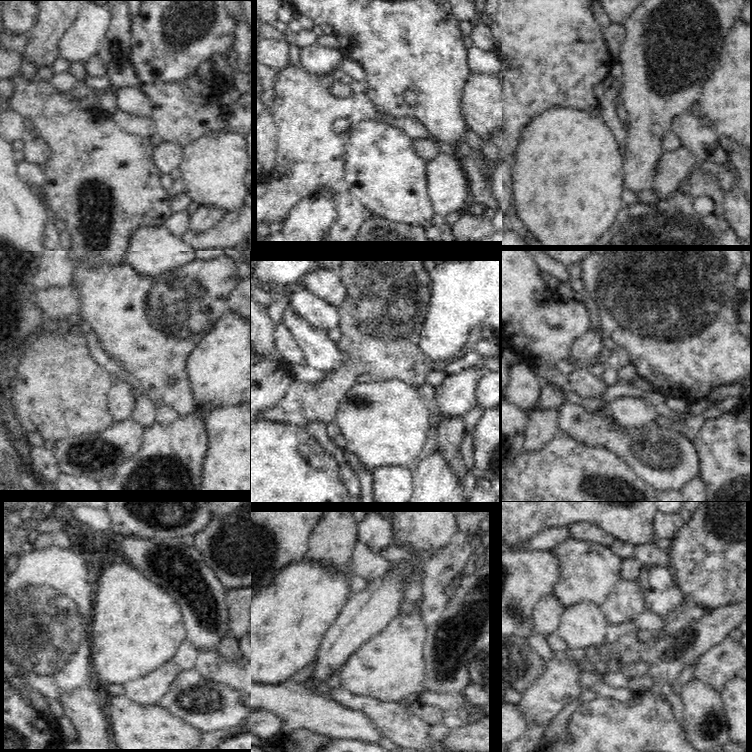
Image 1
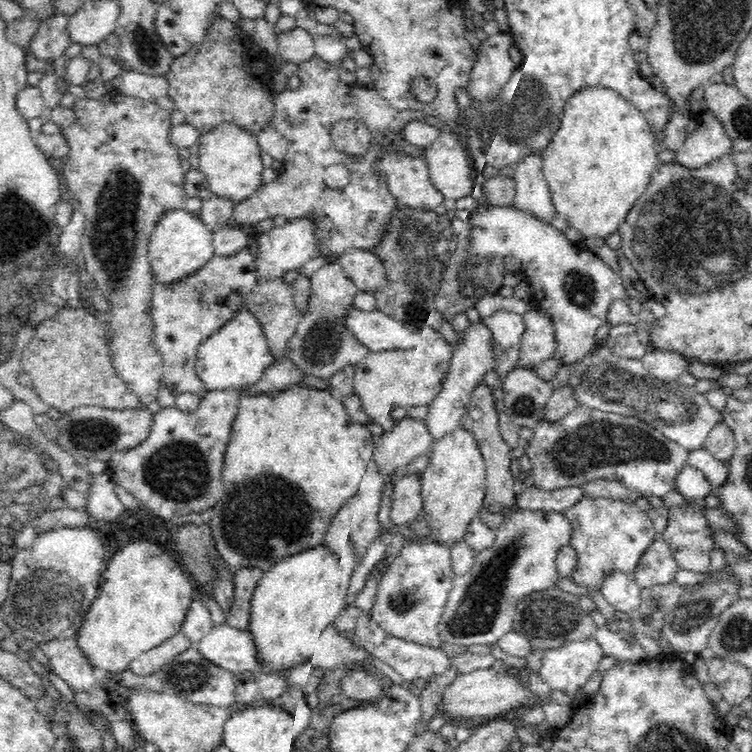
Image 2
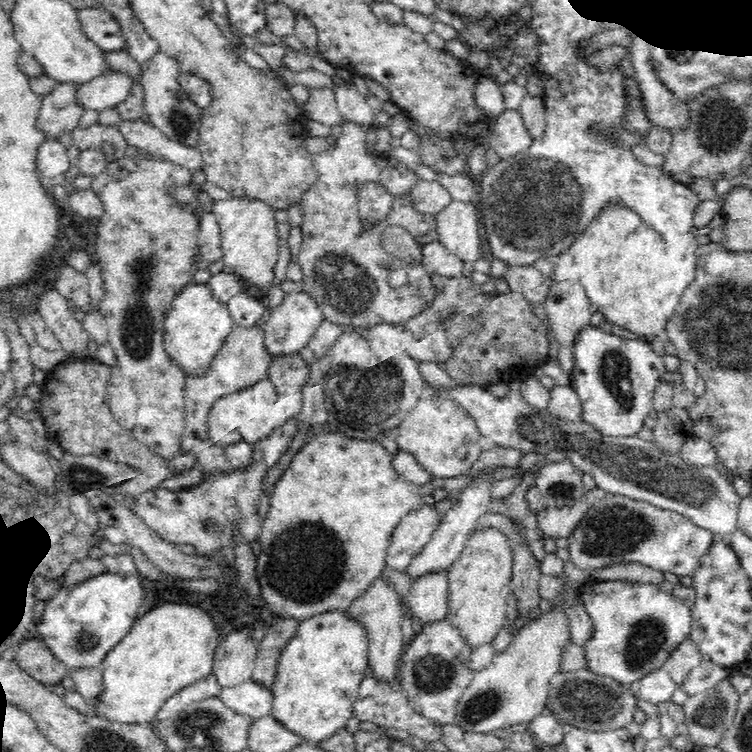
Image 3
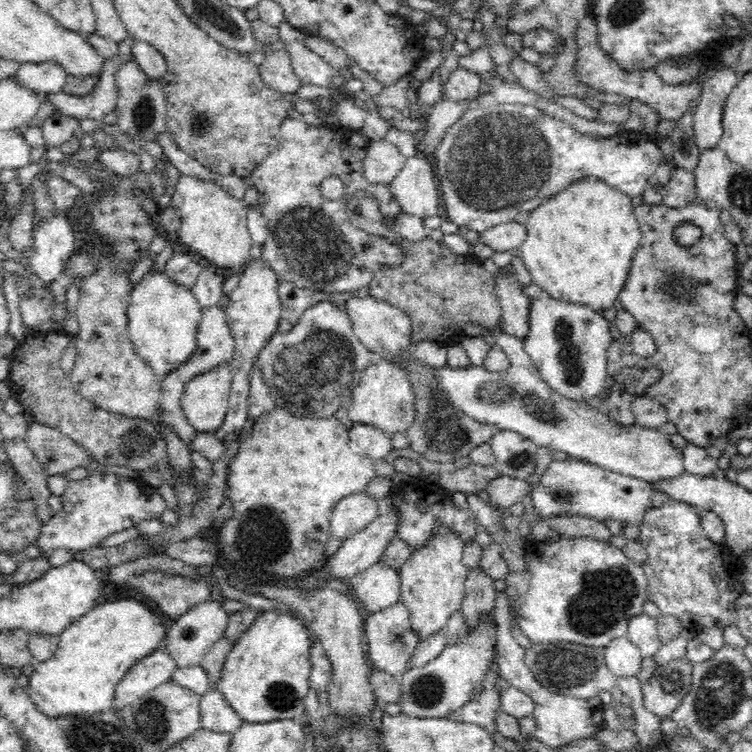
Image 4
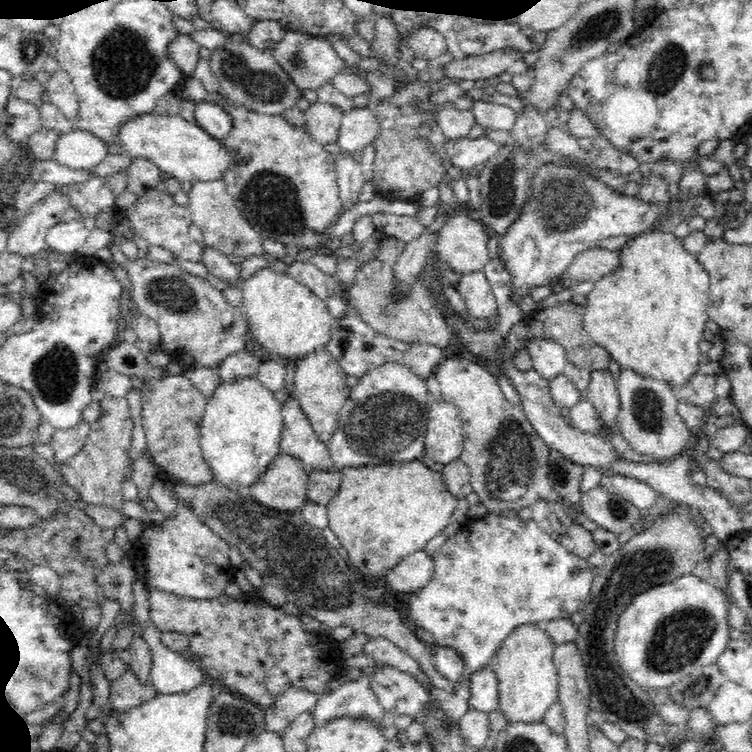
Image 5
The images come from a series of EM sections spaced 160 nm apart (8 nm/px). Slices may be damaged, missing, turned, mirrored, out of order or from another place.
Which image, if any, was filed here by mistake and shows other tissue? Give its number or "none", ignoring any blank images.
none

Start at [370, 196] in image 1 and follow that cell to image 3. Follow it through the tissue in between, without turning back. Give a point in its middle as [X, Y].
[435, 258]

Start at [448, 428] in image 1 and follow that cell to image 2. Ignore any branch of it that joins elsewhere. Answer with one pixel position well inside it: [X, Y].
[481, 419]

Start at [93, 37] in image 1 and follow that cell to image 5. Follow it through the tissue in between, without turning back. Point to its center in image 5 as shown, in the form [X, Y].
[78, 150]

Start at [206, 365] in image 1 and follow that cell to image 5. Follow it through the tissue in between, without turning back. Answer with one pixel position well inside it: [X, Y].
[285, 488]

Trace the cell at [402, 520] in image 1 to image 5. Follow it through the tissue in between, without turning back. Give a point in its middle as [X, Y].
[528, 680]

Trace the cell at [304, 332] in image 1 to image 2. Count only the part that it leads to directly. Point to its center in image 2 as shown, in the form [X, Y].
[379, 332]

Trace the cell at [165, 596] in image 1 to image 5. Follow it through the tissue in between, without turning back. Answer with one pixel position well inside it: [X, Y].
[157, 749]

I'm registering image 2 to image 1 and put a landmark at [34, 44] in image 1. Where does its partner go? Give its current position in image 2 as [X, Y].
[54, 15]

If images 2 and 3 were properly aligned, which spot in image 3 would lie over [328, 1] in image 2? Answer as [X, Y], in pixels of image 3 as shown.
[354, 62]

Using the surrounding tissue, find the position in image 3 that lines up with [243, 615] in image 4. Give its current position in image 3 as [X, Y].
[288, 638]

